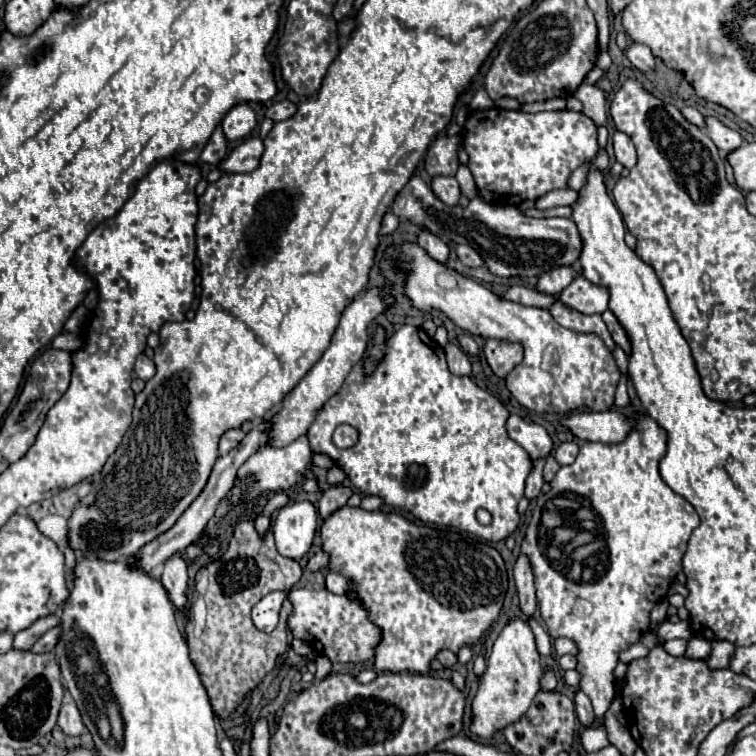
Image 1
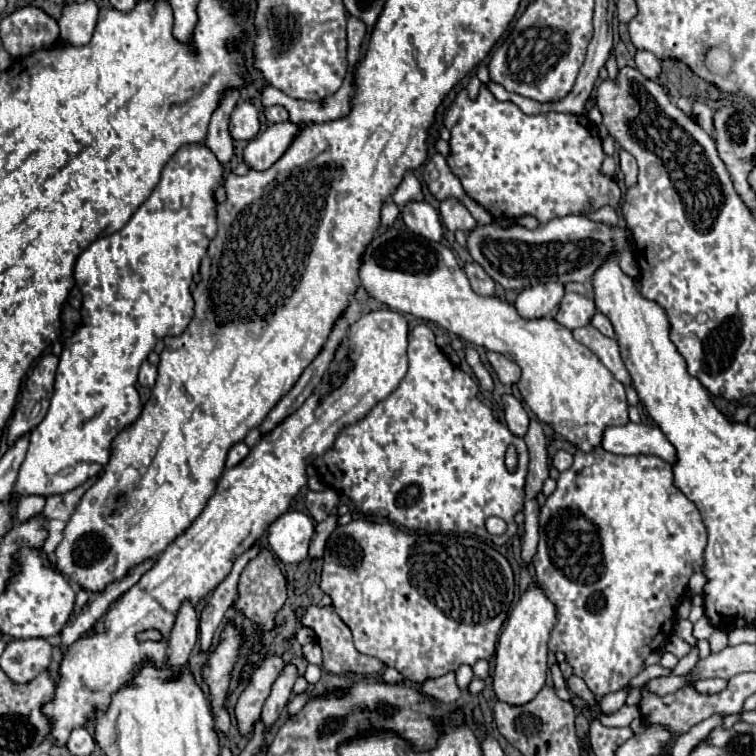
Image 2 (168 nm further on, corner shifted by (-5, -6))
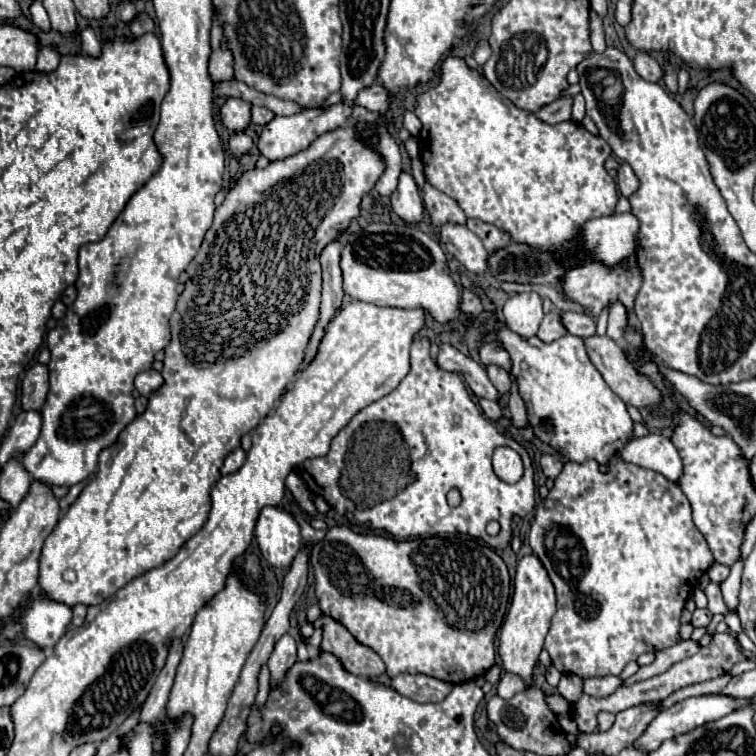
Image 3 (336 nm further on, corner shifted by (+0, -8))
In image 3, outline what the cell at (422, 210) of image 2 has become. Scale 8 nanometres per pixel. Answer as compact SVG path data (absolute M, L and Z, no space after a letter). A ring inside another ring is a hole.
M406 171L400 173L398 187L390 195L390 201L392 201L392 211L400 219L404 219L406 223L414 225L414 223L418 223L422 219L422 213L424 213L422 199L420 199L418 187L416 187L416 181L414 181L414 177L410 173L406 173Z

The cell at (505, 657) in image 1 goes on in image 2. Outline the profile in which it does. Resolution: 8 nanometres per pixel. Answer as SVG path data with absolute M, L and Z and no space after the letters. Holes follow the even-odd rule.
M531 585L503 625L497 643L493 693L499 701L509 705L525 705L543 689L547 679L547 641L555 621L555 605L537 585Z

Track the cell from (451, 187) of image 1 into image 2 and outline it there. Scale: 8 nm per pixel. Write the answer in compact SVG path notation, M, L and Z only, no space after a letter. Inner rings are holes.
M455 197L441 201L439 213L449 231L457 231L457 229L471 231L477 225L477 221L471 217L471 213L465 209L465 205L461 205L461 201L457 201Z

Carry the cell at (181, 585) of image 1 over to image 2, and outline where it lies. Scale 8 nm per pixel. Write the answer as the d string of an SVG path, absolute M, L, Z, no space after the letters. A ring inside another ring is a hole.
M189 601L181 603L181 609L175 617L175 625L171 629L169 637L169 651L167 651L167 665L179 667L187 661L191 649L195 647L199 637L199 619L195 613L195 607Z

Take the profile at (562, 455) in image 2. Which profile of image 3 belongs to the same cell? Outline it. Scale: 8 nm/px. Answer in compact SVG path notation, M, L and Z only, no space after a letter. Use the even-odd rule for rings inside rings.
M542 455L542 459L540 459L540 467L542 467L542 471L544 471L546 477L554 479L554 477L560 475L564 463L562 463L558 457L554 457L554 455Z

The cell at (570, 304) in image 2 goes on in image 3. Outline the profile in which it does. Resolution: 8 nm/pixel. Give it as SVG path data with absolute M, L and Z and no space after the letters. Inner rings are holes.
M552 311L552 313L544 315L540 329L538 329L538 339L544 343L552 343L552 341L560 339L562 335L566 335L566 329L560 321L560 311Z

